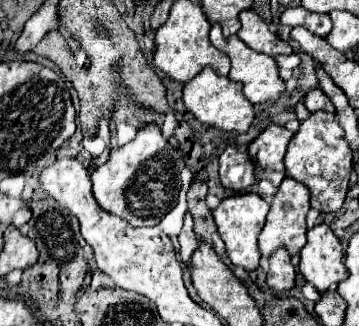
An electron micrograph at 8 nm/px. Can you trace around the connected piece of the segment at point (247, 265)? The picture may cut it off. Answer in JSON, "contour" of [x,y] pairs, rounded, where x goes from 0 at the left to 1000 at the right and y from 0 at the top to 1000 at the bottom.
{"contour":[[[708,589],[685,595],[652,595],[641,607],[624,607],[602,644],[591,644],[613,730],[630,748],[630,779],[652,816],[669,816],[680,828],[713,828],[724,804],[724,767],[719,767],[719,718],[735,699],[741,656],[752,632],[735,620],[730,601]]]}

